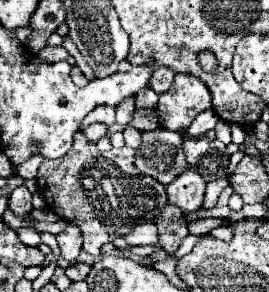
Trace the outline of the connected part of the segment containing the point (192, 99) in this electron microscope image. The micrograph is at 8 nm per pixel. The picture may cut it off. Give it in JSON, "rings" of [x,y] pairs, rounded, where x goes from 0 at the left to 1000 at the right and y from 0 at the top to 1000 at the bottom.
{"rings":[[[654,250],[639,298],[595,325],[580,366],[595,428],[632,449],[706,435],[721,401],[766,373],[788,373],[781,312],[743,271],[684,250]]]}

